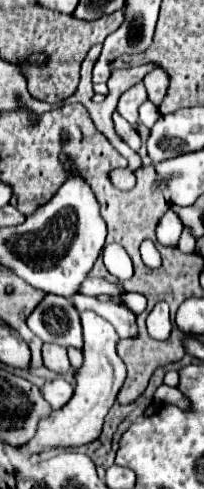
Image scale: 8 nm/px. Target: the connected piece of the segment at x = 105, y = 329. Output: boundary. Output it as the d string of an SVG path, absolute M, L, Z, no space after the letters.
M87 310L81 314L81 324L83 324L85 344L83 344L83 366L73 372L75 392L63 408L51 410L45 418L41 418L37 426L37 434L31 438L29 444L25 444L25 450L29 452L29 456L39 456L55 448L77 448L77 446L95 442L101 436L105 416L115 404L115 398L123 386L125 364L115 352L115 344L119 336L111 326L111 322Z

